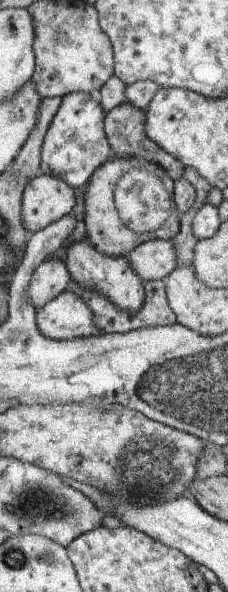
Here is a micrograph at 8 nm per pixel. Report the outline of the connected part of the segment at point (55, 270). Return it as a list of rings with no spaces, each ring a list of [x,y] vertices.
[[[54,257],[42,263],[30,281],[28,293],[36,309],[53,301],[61,295],[72,281],[66,260]]]

